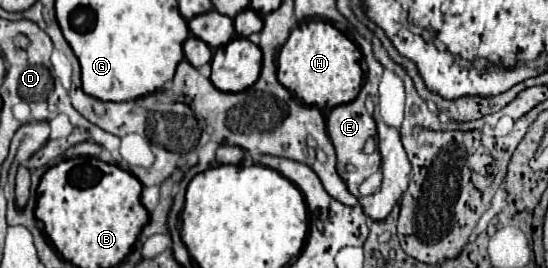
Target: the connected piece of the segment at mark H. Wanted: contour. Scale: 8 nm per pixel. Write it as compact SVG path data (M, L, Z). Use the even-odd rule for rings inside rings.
M305 21L299 23L287 43L279 51L277 77L283 87L293 91L297 99L307 107L333 109L351 103L361 89L361 51L331 23L327 21Z

